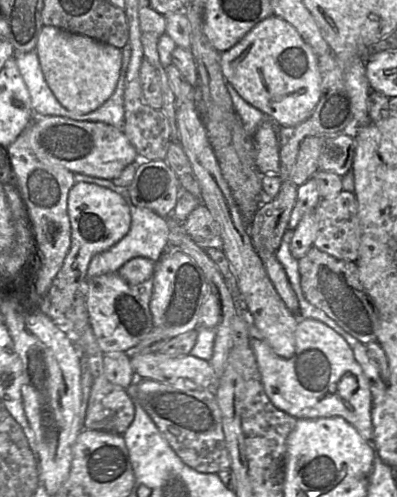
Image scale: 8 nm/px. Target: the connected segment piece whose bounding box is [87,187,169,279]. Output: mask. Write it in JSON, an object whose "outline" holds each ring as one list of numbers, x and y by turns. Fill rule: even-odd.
{"outline":[[115,187,115,191,120,193,130,210,131,225,127,234,113,246,102,251,91,259,87,269,87,279,117,272,127,261,136,257,145,257,154,262,159,261,168,250,169,241,169,220,155,212,137,207,133,204,127,188]]}

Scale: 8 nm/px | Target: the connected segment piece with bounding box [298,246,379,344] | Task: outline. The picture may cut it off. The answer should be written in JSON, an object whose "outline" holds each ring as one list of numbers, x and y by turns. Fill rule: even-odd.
{"outline":[[312,246,306,255,298,260,298,265,301,289,309,303,325,312,361,343,377,342,378,314,359,279,355,262,334,258]]}

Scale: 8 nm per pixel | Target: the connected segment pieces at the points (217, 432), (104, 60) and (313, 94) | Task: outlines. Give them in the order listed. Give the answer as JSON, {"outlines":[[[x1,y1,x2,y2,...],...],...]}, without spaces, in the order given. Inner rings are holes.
{"outlines":[[[137,379,134,383,138,403,183,463,203,473,217,474,220,470,229,469,221,412,212,389,180,390,148,379]],[[44,26,35,51,48,86,66,109,86,114,99,108,113,94,122,65,121,49,58,27]],[[269,16,256,24,237,44,221,53,220,61,226,82,276,125,300,124,319,102,319,57,291,24,277,16]]]}

